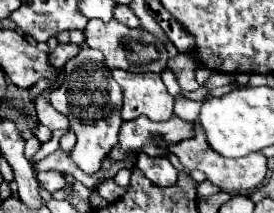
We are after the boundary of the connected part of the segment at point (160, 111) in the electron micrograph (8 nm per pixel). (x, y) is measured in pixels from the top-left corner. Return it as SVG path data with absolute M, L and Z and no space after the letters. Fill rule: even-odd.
M113 70L113 78L125 92L123 120L135 120L145 114L151 120L169 120L173 116L173 96L157 74L131 74Z

